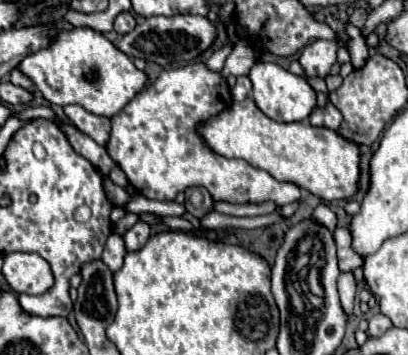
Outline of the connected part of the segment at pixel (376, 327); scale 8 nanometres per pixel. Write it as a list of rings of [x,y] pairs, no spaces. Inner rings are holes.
[[[375,313],[373,317],[369,317],[367,335],[373,337],[373,339],[377,339],[377,337],[381,337],[389,327],[391,327],[391,321],[389,321],[383,313]]]

